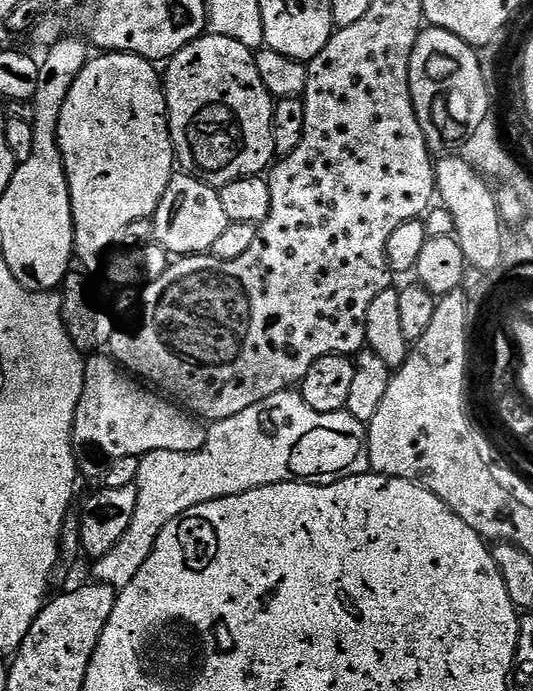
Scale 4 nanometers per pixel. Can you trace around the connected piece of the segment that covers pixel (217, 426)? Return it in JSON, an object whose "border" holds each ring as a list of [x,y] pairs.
{"border":[[[299,391],[279,392],[246,410],[225,420],[215,421],[207,429],[205,445],[194,453],[172,453],[170,450],[154,450],[140,457],[138,477],[138,506],[134,510],[134,522],[130,530],[122,534],[118,546],[95,561],[95,579],[102,584],[111,584],[119,590],[134,579],[134,574],[142,570],[142,562],[150,558],[158,534],[174,518],[202,502],[226,498],[234,494],[249,492],[271,484],[291,484],[293,482],[323,482],[333,484],[351,476],[363,476],[370,469],[368,457],[368,434],[365,425],[358,423],[347,410],[342,412],[319,412],[306,406]]]}

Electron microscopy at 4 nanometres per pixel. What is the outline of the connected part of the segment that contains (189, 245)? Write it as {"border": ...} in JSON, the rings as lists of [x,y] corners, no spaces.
{"border":[[[177,171],[158,202],[158,210],[150,221],[150,227],[156,231],[155,243],[161,244],[173,257],[198,256],[211,253],[214,242],[222,235],[222,230],[230,221],[222,210],[222,198],[211,184],[203,184],[197,176]]]}

